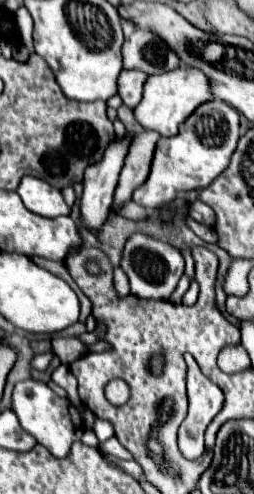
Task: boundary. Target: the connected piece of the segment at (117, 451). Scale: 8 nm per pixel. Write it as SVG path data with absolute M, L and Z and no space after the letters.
M110 438L106 444L100 444L100 448L102 448L104 452L112 454L112 456L122 458L122 460L134 460L134 458L132 458L132 454L130 454L122 444L120 444L117 438Z

